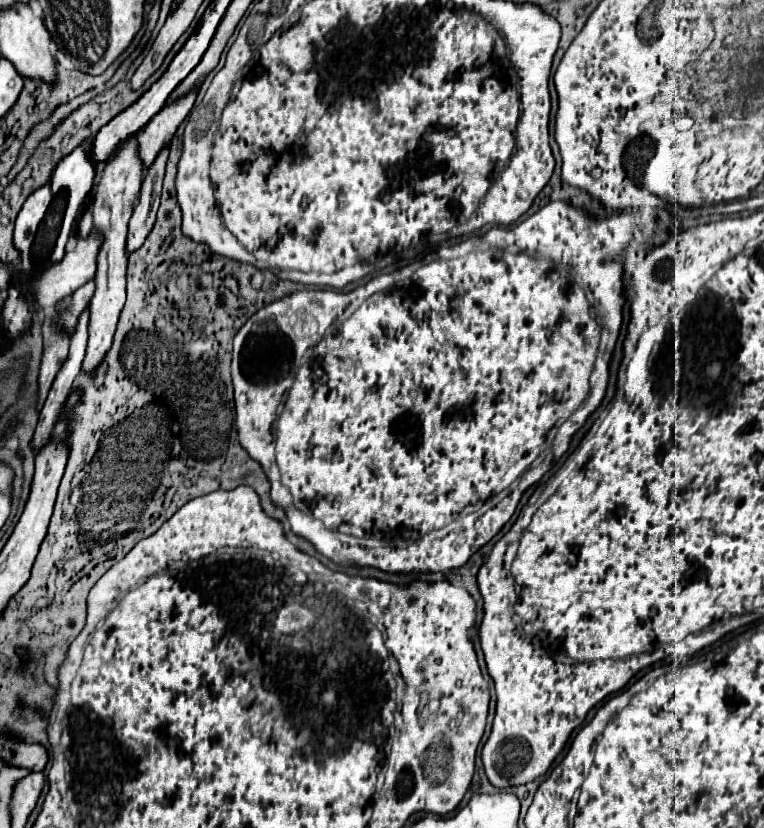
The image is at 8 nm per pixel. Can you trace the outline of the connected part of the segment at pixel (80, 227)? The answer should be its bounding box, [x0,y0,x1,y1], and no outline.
[77,207,91,239]

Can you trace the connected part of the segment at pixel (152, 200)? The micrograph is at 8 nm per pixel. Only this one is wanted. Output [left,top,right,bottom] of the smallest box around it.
[129,147,169,251]

